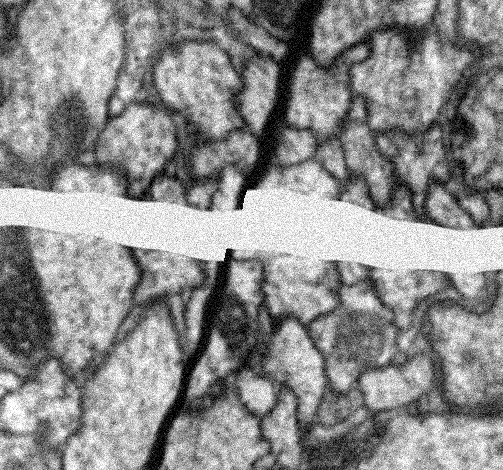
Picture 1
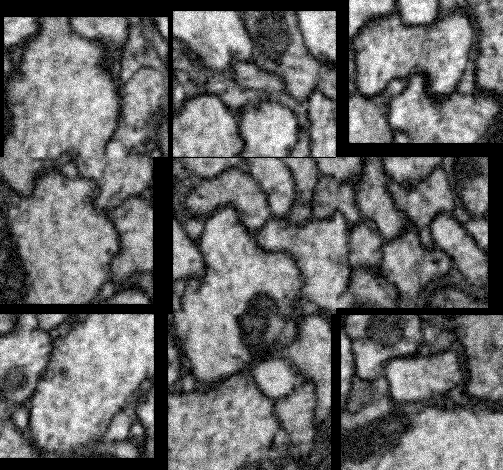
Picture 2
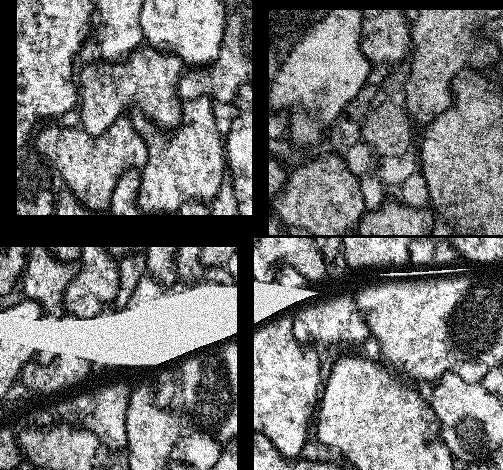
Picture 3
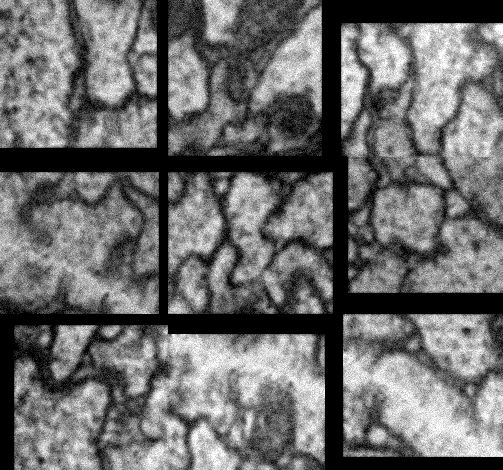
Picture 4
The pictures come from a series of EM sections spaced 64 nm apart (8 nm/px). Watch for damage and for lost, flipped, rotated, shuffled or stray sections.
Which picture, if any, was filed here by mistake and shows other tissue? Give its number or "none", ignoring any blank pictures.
none

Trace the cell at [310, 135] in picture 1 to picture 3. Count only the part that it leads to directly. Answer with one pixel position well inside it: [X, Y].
[162, 253]

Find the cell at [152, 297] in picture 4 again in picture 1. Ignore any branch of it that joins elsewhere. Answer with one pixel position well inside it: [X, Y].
[329, 152]

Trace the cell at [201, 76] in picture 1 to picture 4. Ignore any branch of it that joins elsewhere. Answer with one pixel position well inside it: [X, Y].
[322, 211]

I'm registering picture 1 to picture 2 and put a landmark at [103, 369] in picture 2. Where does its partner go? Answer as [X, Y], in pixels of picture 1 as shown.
[129, 427]

